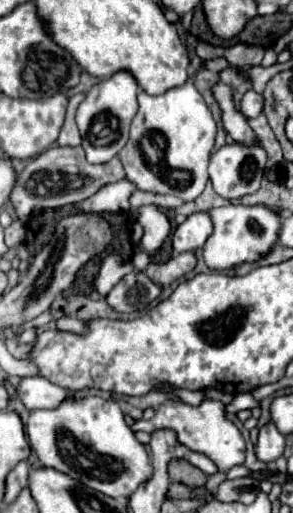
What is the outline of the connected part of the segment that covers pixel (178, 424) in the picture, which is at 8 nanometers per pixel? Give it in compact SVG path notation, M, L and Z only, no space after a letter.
M169 399L157 409L155 417L151 419L151 425L153 429L171 427L177 433L179 443L187 445L193 451L207 455L221 473L227 473L231 467L245 463L245 439L241 431L225 417L225 405L221 401L207 399L199 407L191 407L183 401Z

